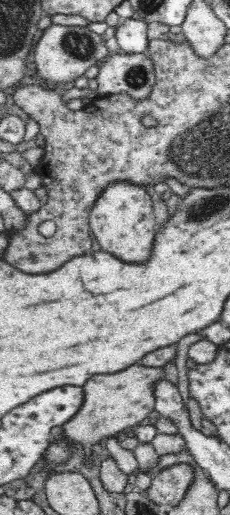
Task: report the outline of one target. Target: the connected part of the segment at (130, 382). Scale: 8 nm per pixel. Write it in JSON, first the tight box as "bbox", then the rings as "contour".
{"bbox":[64,364,166,450],"contour":[[[134,364],[124,372],[116,372],[110,376],[92,376],[83,386],[84,401],[80,410],[64,426],[66,436],[80,442],[84,450],[90,450],[94,442],[100,438],[112,436],[122,428],[143,424],[148,414],[155,410],[156,396],[154,386],[166,379],[164,367],[142,366]]]}

